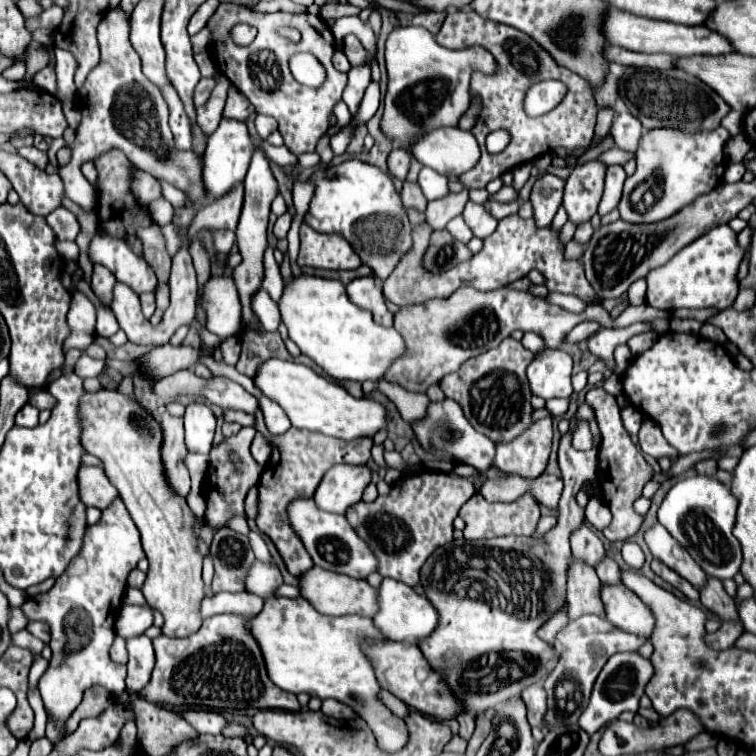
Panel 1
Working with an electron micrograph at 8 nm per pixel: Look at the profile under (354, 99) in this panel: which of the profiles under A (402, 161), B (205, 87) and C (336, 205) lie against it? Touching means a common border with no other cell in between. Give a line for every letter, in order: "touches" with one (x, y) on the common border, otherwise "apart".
A: apart
B: apart
C: apart

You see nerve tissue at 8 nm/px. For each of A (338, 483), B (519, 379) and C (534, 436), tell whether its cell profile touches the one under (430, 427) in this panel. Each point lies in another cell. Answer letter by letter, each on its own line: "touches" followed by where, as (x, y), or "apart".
A: apart
B: touches (469, 421)
C: touches (494, 455)

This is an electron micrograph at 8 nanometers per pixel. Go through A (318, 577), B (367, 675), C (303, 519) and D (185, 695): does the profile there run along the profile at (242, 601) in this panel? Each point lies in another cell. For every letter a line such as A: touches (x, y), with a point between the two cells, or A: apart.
A: apart
B: touches (260, 610)
C: apart
D: touches (228, 613)

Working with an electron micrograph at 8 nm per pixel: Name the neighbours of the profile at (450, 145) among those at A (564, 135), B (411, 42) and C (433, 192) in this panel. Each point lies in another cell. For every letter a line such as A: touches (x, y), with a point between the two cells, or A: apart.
A: touches (479, 157)
B: touches (430, 132)
C: touches (436, 171)

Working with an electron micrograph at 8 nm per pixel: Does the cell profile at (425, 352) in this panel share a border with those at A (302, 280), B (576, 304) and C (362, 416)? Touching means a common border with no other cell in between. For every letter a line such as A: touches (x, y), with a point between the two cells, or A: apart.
A: touches (402, 354)
B: touches (565, 308)
C: apart

